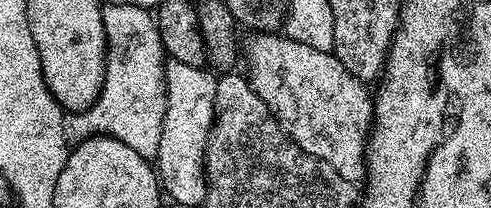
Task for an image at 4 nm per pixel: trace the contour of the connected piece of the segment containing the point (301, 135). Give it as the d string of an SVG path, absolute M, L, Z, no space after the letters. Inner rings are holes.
M259 32L245 42L245 77L251 87L265 100L273 112L279 127L309 156L325 160L333 172L341 172L345 180L359 184L365 178L365 155L367 139L373 125L373 94L364 83L353 76L337 60L332 52L317 52L309 44L297 44L297 40L288 38L279 32Z

